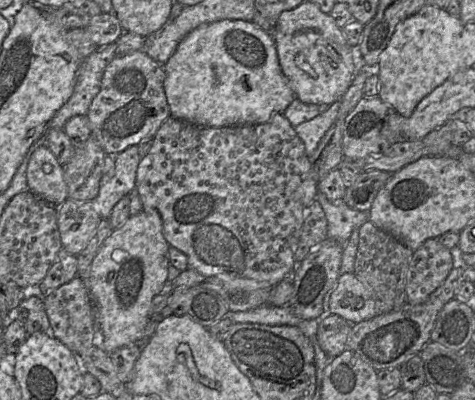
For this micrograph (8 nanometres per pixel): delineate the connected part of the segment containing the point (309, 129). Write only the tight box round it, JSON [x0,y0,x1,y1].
[294,101,340,160]

